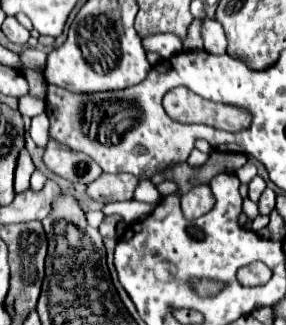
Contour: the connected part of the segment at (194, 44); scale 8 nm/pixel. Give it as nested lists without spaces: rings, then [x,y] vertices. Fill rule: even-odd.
[[[194,19],[194,21],[190,23],[188,35],[184,37],[184,49],[186,49],[186,51],[204,51],[202,35],[200,35],[200,21],[198,21],[198,19]]]

